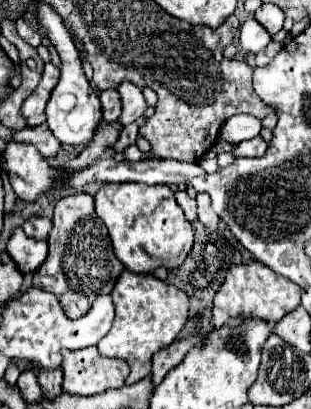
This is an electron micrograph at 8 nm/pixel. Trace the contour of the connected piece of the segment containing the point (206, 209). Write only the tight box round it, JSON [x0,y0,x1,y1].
[197,193,219,231]

